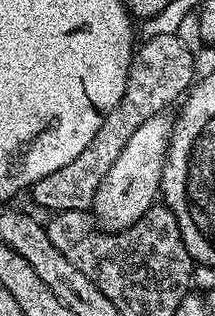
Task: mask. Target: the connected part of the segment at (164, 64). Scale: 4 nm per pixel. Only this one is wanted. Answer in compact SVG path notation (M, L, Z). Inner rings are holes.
M159 34L144 41L134 51L123 98L119 106L115 106L115 110L103 118L103 126L99 126L99 134L91 138L91 146L87 146L87 150L83 150L75 162L63 166L63 170L55 170L55 174L47 174L47 178L33 185L31 195L39 207L46 208L49 214L92 209L95 194L103 178L107 178L107 170L111 170L115 158L123 154L123 146L127 146L131 134L135 134L135 130L139 130L147 118L165 112L172 100L180 101L194 83L193 52L181 39L180 35Z

